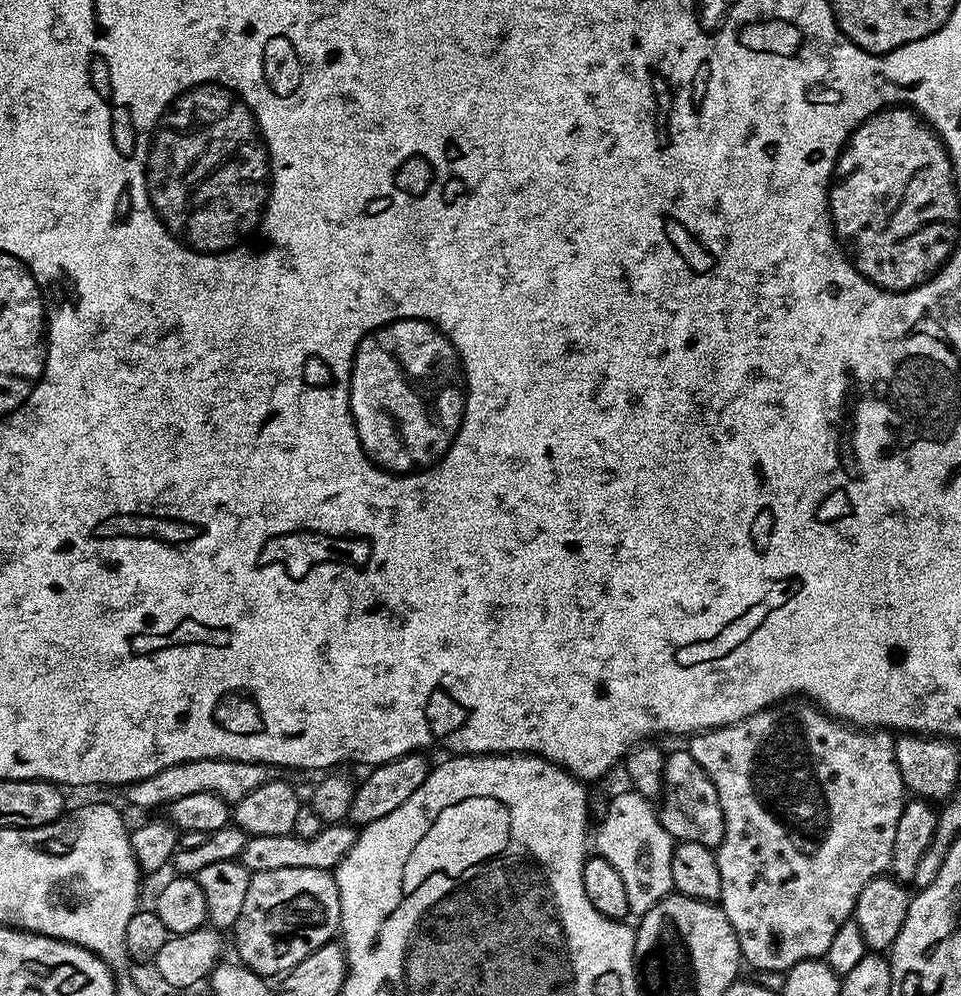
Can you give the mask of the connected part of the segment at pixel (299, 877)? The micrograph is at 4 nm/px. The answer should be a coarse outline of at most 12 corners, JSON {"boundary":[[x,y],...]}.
{"boundary":[[253,872],[239,963],[291,972],[340,932],[336,877]]}

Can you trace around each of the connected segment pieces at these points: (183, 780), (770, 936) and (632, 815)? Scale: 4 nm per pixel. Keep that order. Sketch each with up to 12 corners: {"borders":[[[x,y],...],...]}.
{"borders":[[[202,758],[127,785],[136,808],[207,792],[234,806],[267,764]],[[789,698],[695,733],[741,957],[827,957],[892,862],[888,730]],[[618,794],[595,851],[626,886],[629,913],[673,891],[674,841],[653,801]]]}

